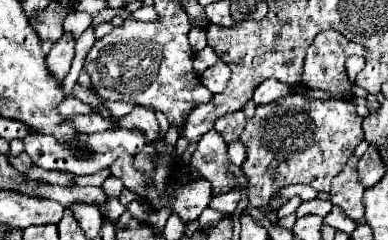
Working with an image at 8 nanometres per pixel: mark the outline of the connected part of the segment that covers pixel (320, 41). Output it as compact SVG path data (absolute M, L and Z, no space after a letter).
M325 30L325 32L317 34L313 44L307 50L305 70L303 70L303 84L307 88L313 88L313 90L325 90L335 98L351 100L353 94L351 94L351 84L349 84L347 72L345 72L345 60L347 60L347 56L353 56L353 54L363 56L361 44L353 44L351 40L345 40L345 36L341 36L339 32L333 32L333 30Z

